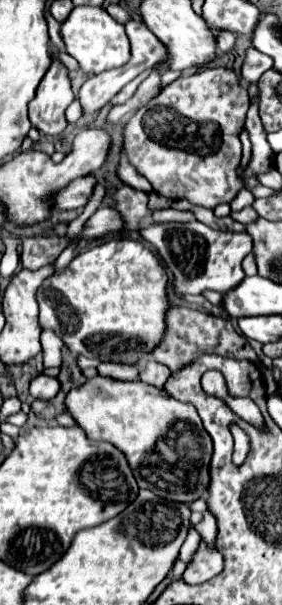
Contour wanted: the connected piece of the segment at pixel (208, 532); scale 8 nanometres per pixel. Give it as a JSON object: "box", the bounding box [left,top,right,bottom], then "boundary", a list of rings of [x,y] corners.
{"box":[195,513,217,549],"boundary":[[[205,513],[203,521],[195,525],[195,531],[201,535],[201,539],[207,543],[207,547],[215,549],[215,537],[217,537],[217,521],[211,513]]]}

